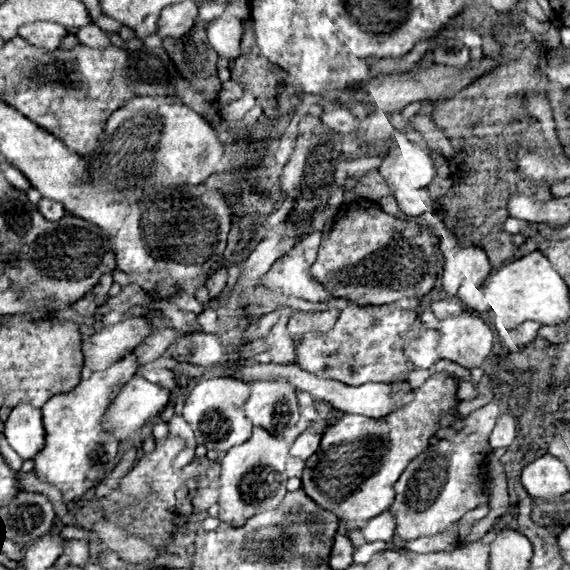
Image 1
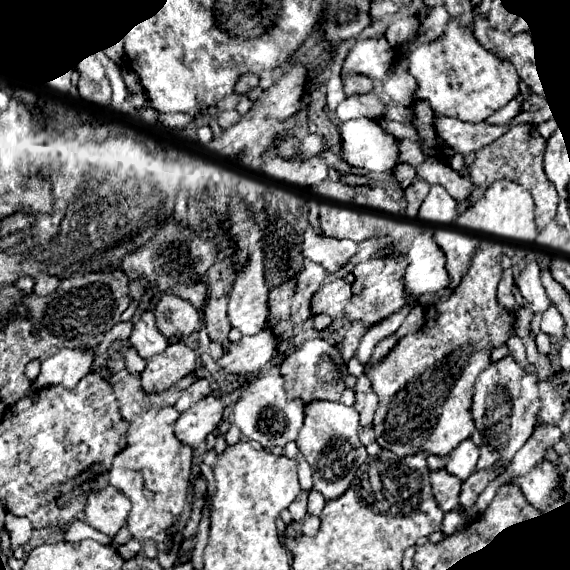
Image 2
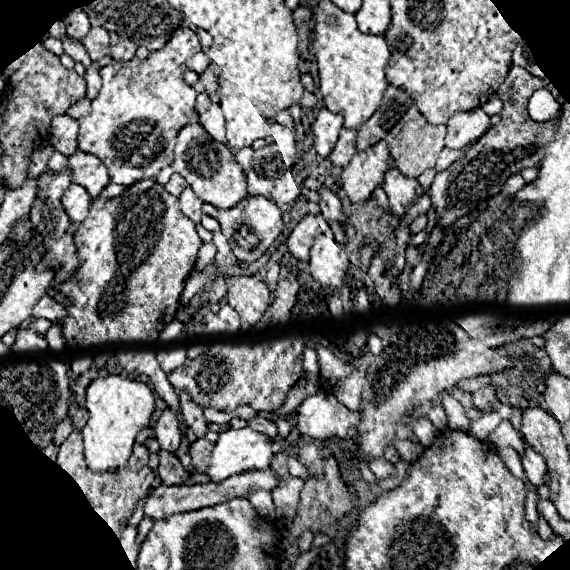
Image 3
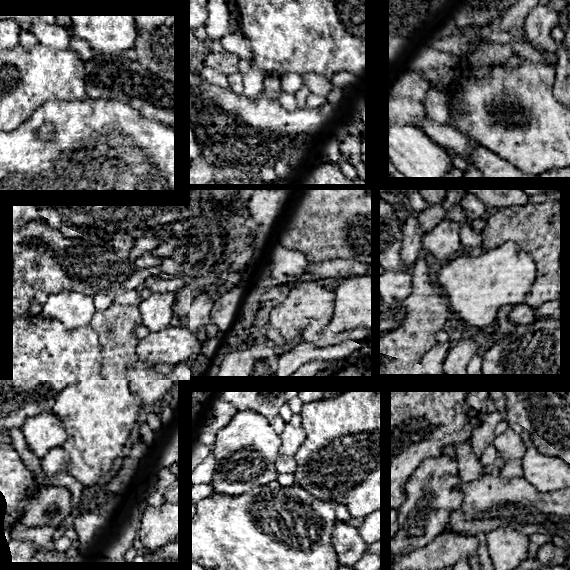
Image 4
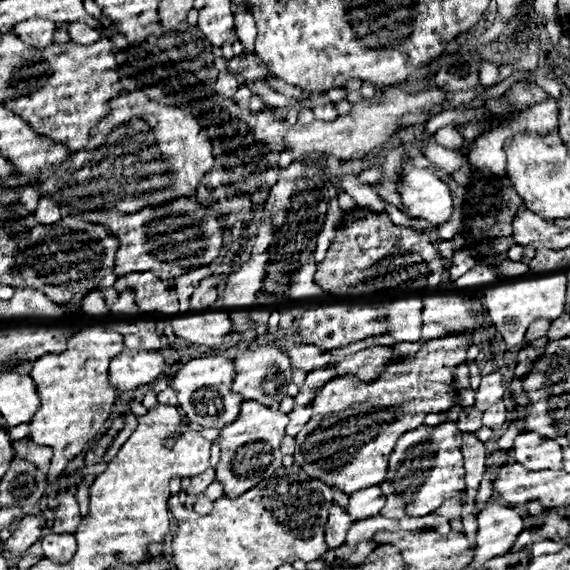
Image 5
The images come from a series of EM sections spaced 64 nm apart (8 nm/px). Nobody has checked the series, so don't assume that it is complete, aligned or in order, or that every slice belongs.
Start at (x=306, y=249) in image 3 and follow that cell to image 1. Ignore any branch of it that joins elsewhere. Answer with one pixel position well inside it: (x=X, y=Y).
(x=196, y=349)

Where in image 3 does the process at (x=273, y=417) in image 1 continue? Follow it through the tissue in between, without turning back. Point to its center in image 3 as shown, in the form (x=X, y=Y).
(x=248, y=229)

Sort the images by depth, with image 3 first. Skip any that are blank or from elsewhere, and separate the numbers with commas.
3, 4, 2, 5, 1

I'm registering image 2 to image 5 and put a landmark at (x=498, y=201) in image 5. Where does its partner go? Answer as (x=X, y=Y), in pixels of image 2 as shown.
(x=426, y=122)

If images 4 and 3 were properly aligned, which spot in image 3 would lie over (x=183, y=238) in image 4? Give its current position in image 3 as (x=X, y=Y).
(x=407, y=275)

